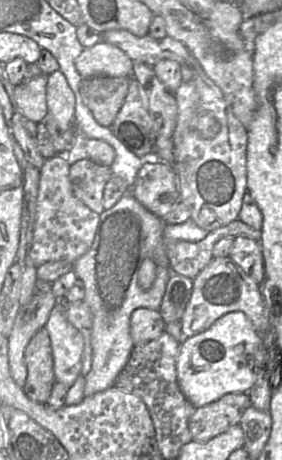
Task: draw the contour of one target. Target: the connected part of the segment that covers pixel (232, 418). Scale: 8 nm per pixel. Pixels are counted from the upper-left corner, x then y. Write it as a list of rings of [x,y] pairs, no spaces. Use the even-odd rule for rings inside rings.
[[[228,393],[205,406],[196,407],[188,424],[192,440],[207,442],[240,424],[250,405],[248,393]]]

